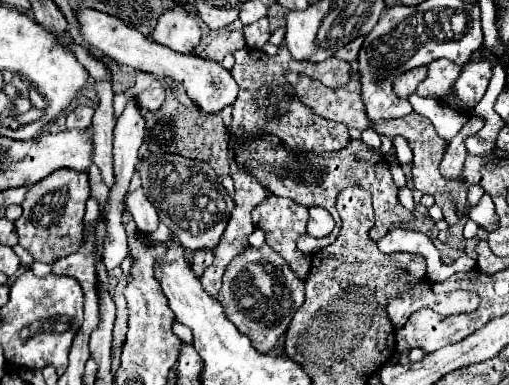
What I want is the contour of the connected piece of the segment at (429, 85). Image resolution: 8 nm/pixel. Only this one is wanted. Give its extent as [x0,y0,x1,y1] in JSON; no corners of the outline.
[417,60,461,104]

